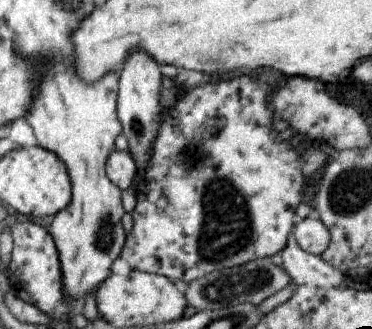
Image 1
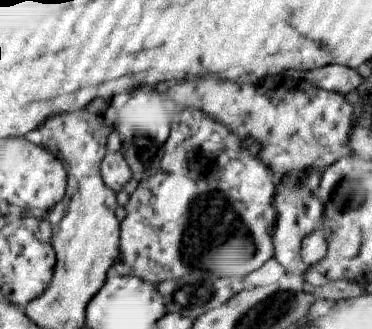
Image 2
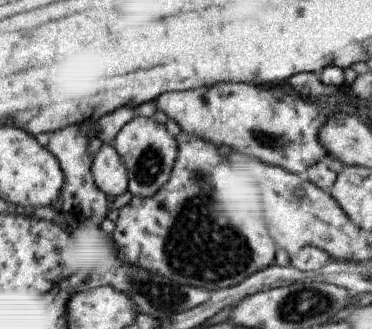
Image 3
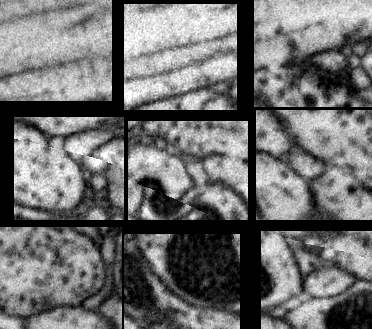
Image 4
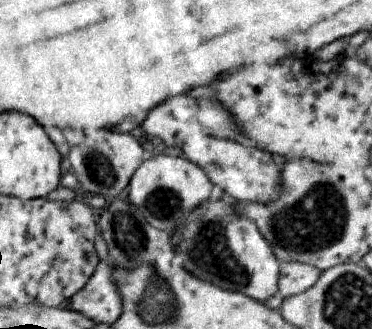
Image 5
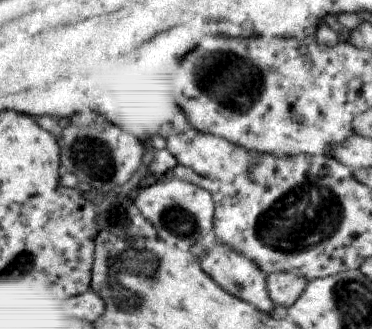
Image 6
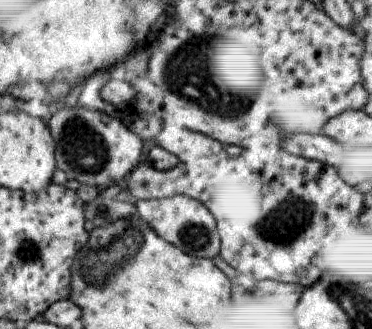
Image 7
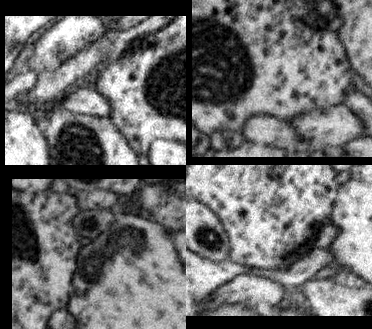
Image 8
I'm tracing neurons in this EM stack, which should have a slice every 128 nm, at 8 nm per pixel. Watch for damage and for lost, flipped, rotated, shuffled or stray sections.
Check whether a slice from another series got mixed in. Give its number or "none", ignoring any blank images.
none

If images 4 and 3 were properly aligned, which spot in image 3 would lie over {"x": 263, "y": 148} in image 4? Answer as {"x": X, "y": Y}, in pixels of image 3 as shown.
{"x": 265, "y": 151}

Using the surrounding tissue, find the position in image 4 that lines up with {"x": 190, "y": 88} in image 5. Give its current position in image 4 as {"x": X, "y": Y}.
{"x": 169, "y": 88}

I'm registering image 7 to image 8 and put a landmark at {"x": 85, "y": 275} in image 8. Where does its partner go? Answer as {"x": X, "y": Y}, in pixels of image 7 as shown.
{"x": 74, "y": 261}

